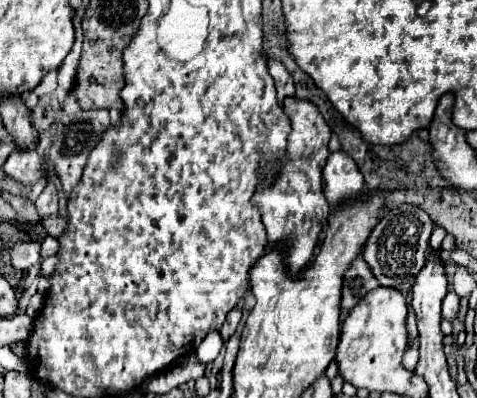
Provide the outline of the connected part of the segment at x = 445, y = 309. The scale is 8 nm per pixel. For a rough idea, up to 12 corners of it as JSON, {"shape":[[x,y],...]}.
{"shape":[[450,290],[442,302],[442,318],[458,316],[460,296]]}

